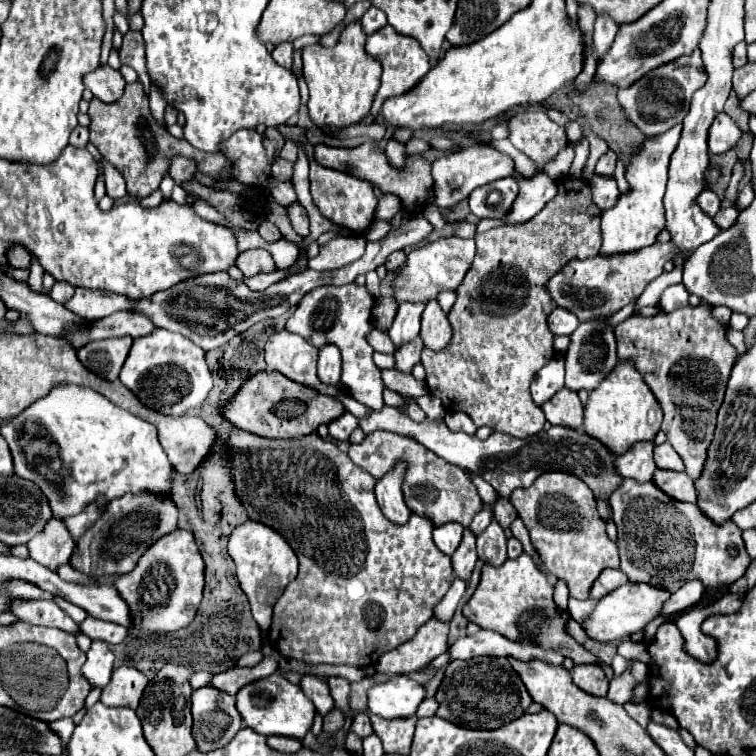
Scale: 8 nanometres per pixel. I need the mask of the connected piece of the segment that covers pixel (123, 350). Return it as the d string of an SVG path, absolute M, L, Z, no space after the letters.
M134 338L96 340L90 342L88 346L82 346L78 350L78 358L92 374L104 380L116 380L126 360L126 354L130 352L132 342Z

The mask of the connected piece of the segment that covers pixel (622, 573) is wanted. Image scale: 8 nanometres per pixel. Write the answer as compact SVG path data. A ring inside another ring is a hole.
M624 480L610 496L614 522L618 526L620 570L606 568L596 578L590 596L604 598L610 590L630 582L646 582L650 586L676 590L688 580L702 580L706 588L732 584L744 576L750 556L744 548L742 530L732 520L722 524L712 522L702 514L698 504L686 504L662 494L654 480L630 482Z

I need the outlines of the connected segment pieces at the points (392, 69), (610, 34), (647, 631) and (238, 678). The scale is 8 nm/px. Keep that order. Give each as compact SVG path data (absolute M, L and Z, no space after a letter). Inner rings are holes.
M384 26L384 28L376 30L374 34L370 34L368 40L366 40L366 52L382 62L382 86L380 86L380 92L376 94L376 98L374 98L374 104L372 104L372 110L370 110L372 116L378 116L380 106L386 98L400 96L400 94L408 92L430 70L430 56L422 50L422 46L418 46L418 42L414 42L414 38L398 34L392 26Z
M598 16L594 24L594 52L600 58L600 54L606 54L610 50L614 38L616 38L618 26L608 16Z
M659 616L658 618L655 618L652 622L649 622L644 627L644 641L651 641L658 630L658 628L666 622L670 622L670 616Z
M268 656L254 667L235 667L226 672L220 672L214 676L212 686L216 686L218 690L224 690L228 694L236 694L244 684L258 680L258 678L265 678L276 672L278 669L278 662L274 657Z

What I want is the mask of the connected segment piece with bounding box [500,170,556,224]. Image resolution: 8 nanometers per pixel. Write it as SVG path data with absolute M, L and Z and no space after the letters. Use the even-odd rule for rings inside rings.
M514 170L512 177L518 180L520 192L510 208L510 214L500 220L506 224L522 224L534 218L546 206L546 202L556 196L556 182L542 172L534 174L534 178L522 178L522 174Z

